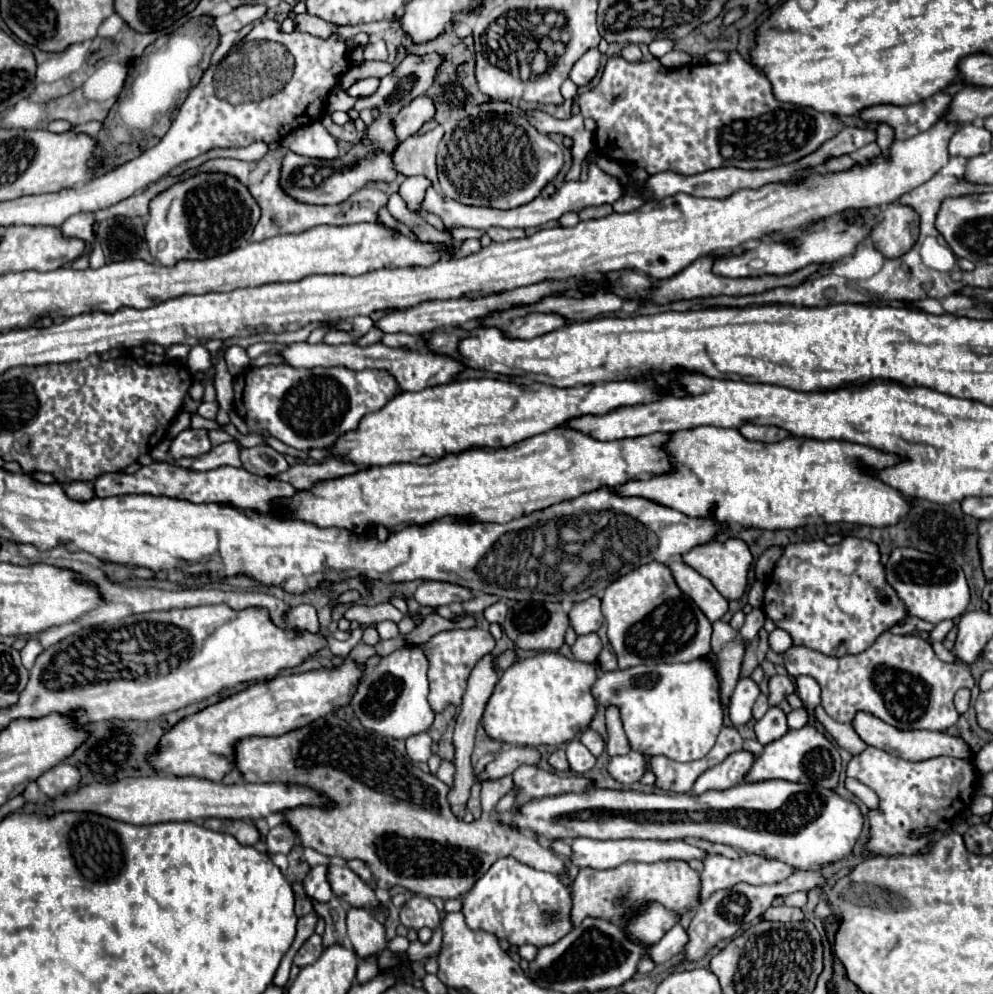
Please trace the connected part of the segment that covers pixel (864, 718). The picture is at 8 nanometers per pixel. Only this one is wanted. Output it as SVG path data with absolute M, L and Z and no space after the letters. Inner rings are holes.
M864 711L856 715L852 727L862 737L864 743L868 743L872 747L878 747L882 751L888 751L888 753L892 753L896 757L908 759L908 761L934 759L936 755L952 755L956 759L964 759L964 755L974 757L974 751L970 749L970 745L958 735L948 735L948 733L942 733L942 731L898 731L896 727L892 727L892 725L876 719L874 715L864 713Z

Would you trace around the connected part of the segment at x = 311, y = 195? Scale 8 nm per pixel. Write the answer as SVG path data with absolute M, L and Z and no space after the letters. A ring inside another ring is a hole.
M356 143L344 157L338 157L338 159L332 159L332 161L326 161L326 159L312 159L312 157L304 157L304 155L296 155L292 151L286 153L284 161L282 161L282 169L280 169L280 187L286 195L292 195L292 199L296 199L298 203L308 203L308 205L336 205L336 203L342 203L346 201L356 189L362 189L368 181L386 181L390 183L398 173L394 171L394 165L392 165L392 153L386 155L386 153L378 153L374 155L374 151L364 145L364 143Z

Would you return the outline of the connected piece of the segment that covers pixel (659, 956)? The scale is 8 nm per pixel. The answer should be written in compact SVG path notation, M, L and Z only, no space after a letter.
M674 925L662 939L660 943L648 947L648 955L656 961L656 963L666 963L670 959L674 959L682 949L684 943L688 943L688 933L682 925Z

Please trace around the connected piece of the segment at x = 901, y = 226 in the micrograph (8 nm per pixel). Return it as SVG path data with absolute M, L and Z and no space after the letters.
M890 203L882 211L884 219L870 233L872 245L886 259L896 259L910 251L918 241L918 215L900 203Z

